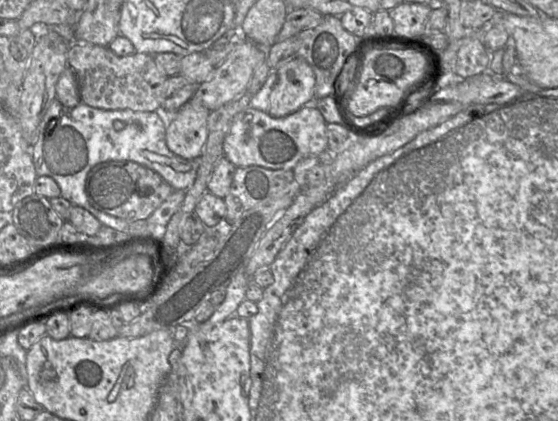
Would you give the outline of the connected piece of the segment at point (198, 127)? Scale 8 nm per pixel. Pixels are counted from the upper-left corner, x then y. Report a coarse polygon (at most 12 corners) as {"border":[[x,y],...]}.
{"border":[[192,98],[167,115],[166,144],[191,160],[202,155],[210,111]]}

